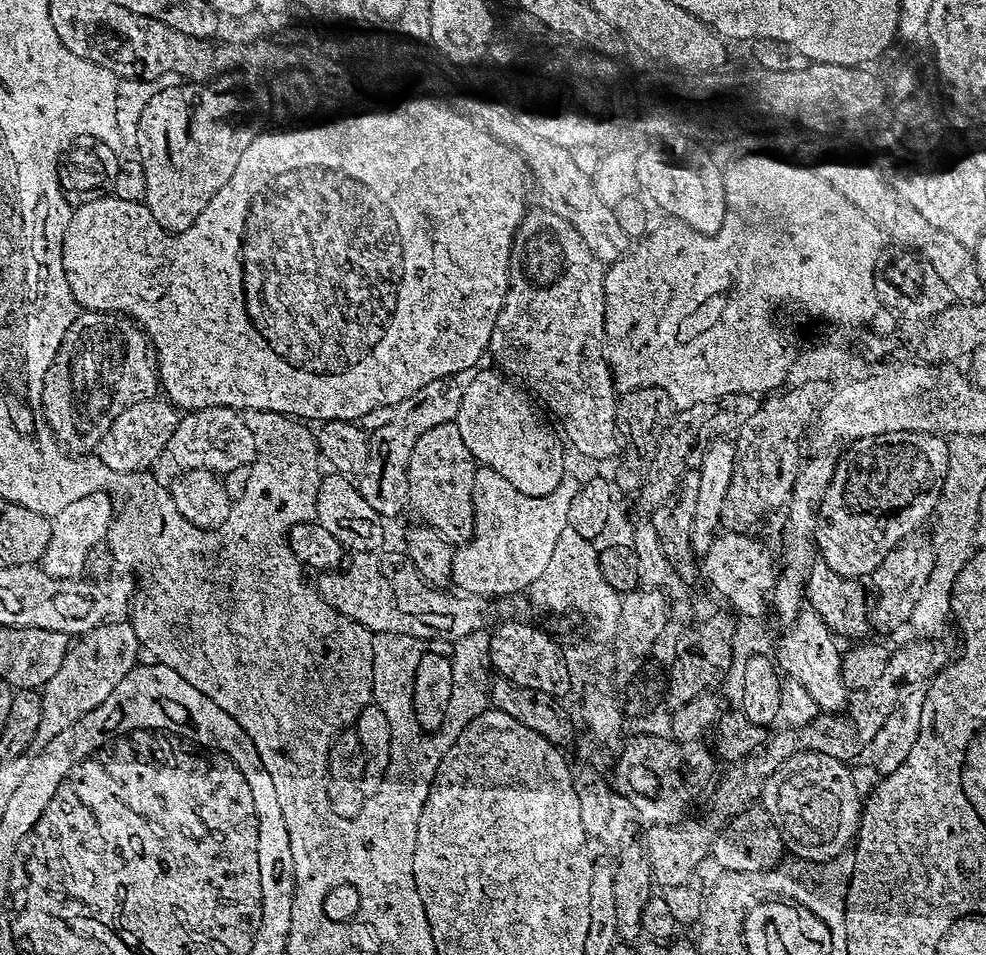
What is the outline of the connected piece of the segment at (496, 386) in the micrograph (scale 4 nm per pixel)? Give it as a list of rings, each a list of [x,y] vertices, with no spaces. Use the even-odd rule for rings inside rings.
[[[477,371],[477,376],[464,384],[462,406],[458,406],[454,421],[458,430],[462,430],[462,442],[470,446],[470,454],[477,462],[502,474],[502,478],[506,478],[506,482],[522,494],[550,494],[550,490],[566,478],[565,445],[561,437],[557,433],[556,437],[544,425],[543,418],[532,409],[532,400],[511,379],[505,378],[499,371],[491,371]]]

